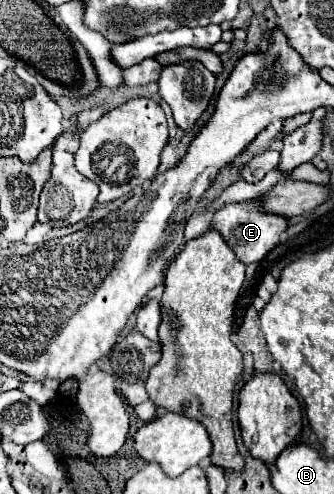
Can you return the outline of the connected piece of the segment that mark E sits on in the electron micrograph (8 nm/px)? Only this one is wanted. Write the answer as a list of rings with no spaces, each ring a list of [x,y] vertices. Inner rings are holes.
[[[235,202],[235,204],[227,204],[223,210],[215,212],[215,216],[211,220],[211,228],[221,232],[223,240],[229,244],[229,248],[235,252],[235,256],[243,264],[251,264],[251,262],[261,260],[269,250],[275,248],[281,234],[287,230],[287,220],[281,216],[275,216],[275,214],[263,214],[263,212],[255,210],[249,202]]]

